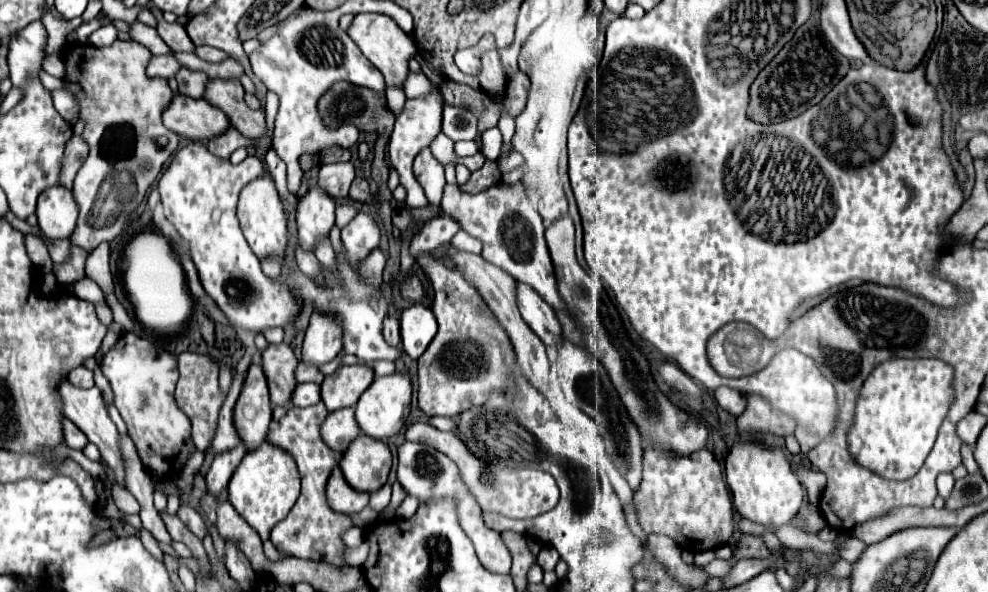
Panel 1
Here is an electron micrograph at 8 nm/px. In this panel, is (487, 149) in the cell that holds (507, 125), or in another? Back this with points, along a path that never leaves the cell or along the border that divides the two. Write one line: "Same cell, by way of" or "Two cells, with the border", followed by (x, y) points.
Two cells, with the border (497, 126), (501, 130), (501, 133), (503, 134), (504, 145), (501, 149), (501, 157)

